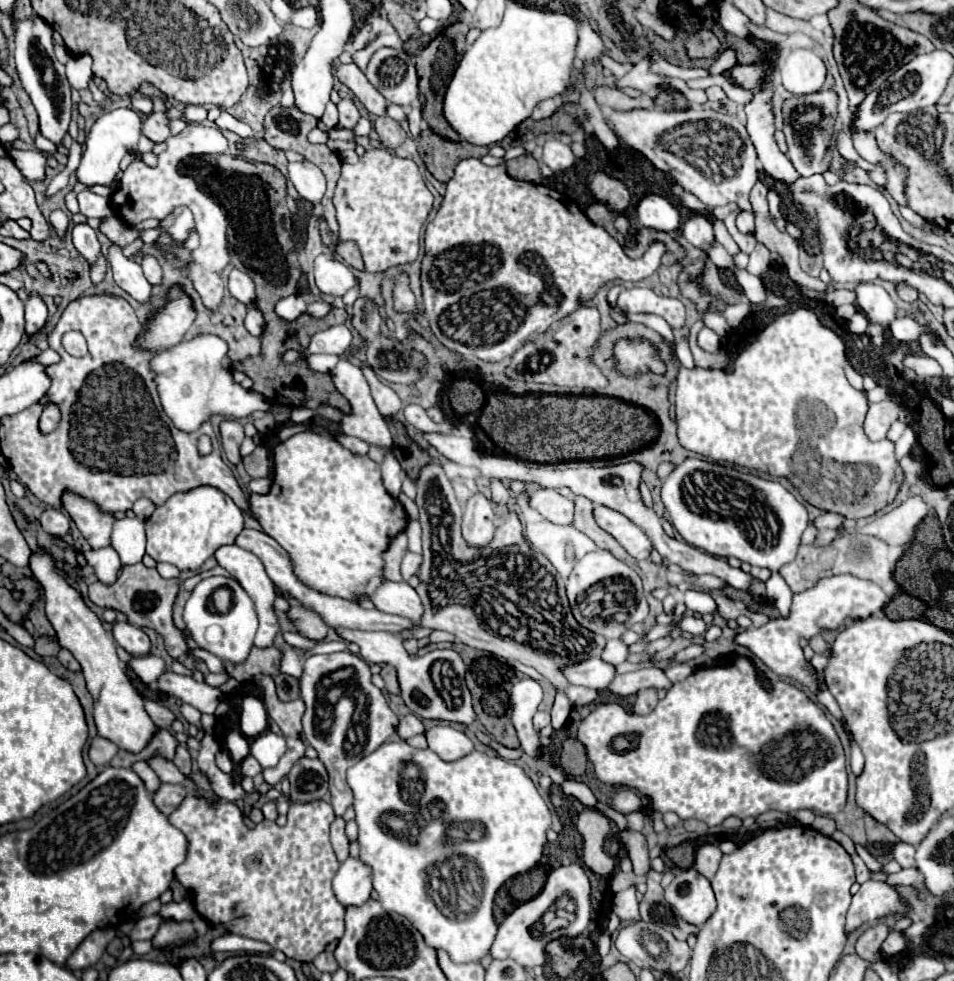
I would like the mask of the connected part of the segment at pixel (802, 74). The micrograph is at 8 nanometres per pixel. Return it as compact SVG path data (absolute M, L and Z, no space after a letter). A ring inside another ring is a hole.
M792 50L782 56L778 64L778 74L782 86L794 94L818 92L826 78L826 66L818 54L812 50Z

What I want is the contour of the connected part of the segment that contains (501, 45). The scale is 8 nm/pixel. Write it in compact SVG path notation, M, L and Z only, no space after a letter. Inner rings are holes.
M510 2L502 24L484 30L462 56L444 96L446 120L470 144L500 142L530 116L540 100L560 96L566 90L576 42L578 26L572 16Z

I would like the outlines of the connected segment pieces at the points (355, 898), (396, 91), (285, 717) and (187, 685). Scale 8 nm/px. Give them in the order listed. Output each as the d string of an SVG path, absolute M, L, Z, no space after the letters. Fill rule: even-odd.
M348 858L340 864L334 882L332 882L336 900L342 906L362 906L366 900L370 900L372 892L372 878L370 878L370 866L366 866L362 860Z
M376 50L368 62L366 78L390 104L410 106L418 98L416 66L404 50Z
M258 676L258 686L262 686L264 690L264 706L268 712L268 718L272 718L278 726L280 732L284 734L286 742L288 742L288 750L286 754L280 758L276 768L266 768L264 770L264 780L274 786L278 784L288 772L290 768L304 756L306 752L306 744L302 740L302 714L306 710L306 706L302 704L302 700L292 700L292 702L280 702L274 690L274 680L270 676Z
M164 672L158 678L158 690L176 696L178 700L200 710L202 714L214 714L222 698L222 692L218 688L212 688L206 682L200 684L190 676L180 676L174 672Z

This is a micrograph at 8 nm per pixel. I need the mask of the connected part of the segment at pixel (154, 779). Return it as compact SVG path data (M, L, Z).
M138 762L138 764L134 764L132 770L142 778L142 782L146 784L146 790L148 790L148 792L156 792L156 790L158 790L160 780L158 780L158 776L154 774L154 770L152 770L146 762Z

